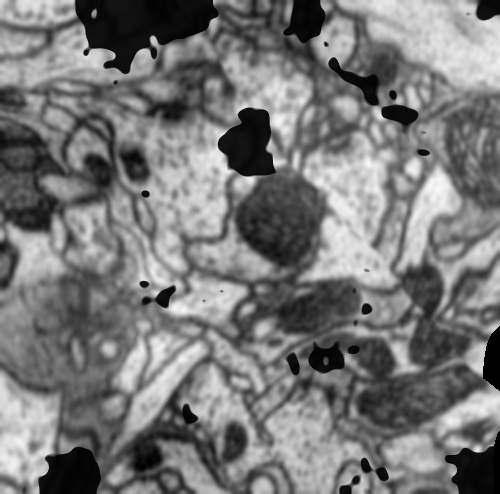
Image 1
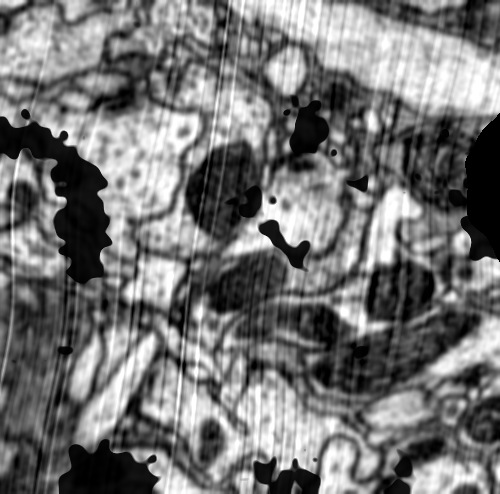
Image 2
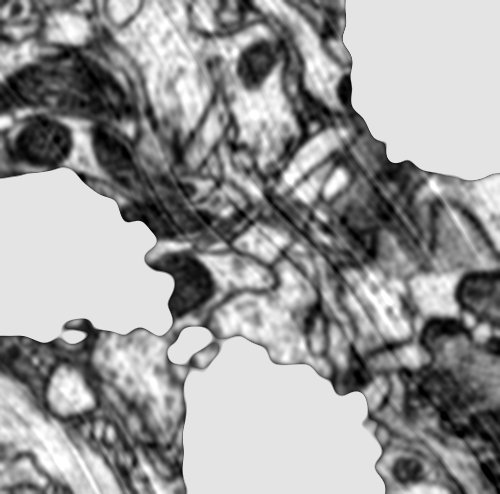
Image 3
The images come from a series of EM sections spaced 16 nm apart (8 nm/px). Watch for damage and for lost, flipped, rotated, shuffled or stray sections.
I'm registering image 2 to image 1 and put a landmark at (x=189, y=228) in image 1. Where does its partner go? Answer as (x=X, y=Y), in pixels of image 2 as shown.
(x=137, y=209)

